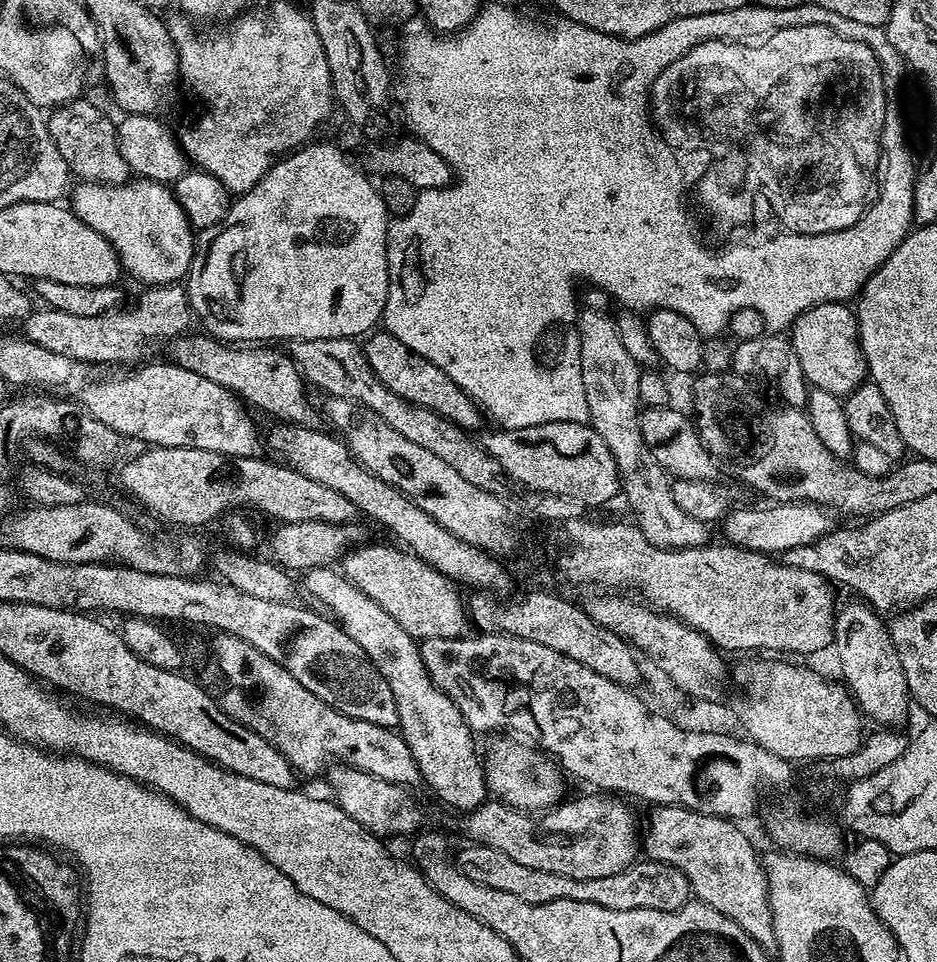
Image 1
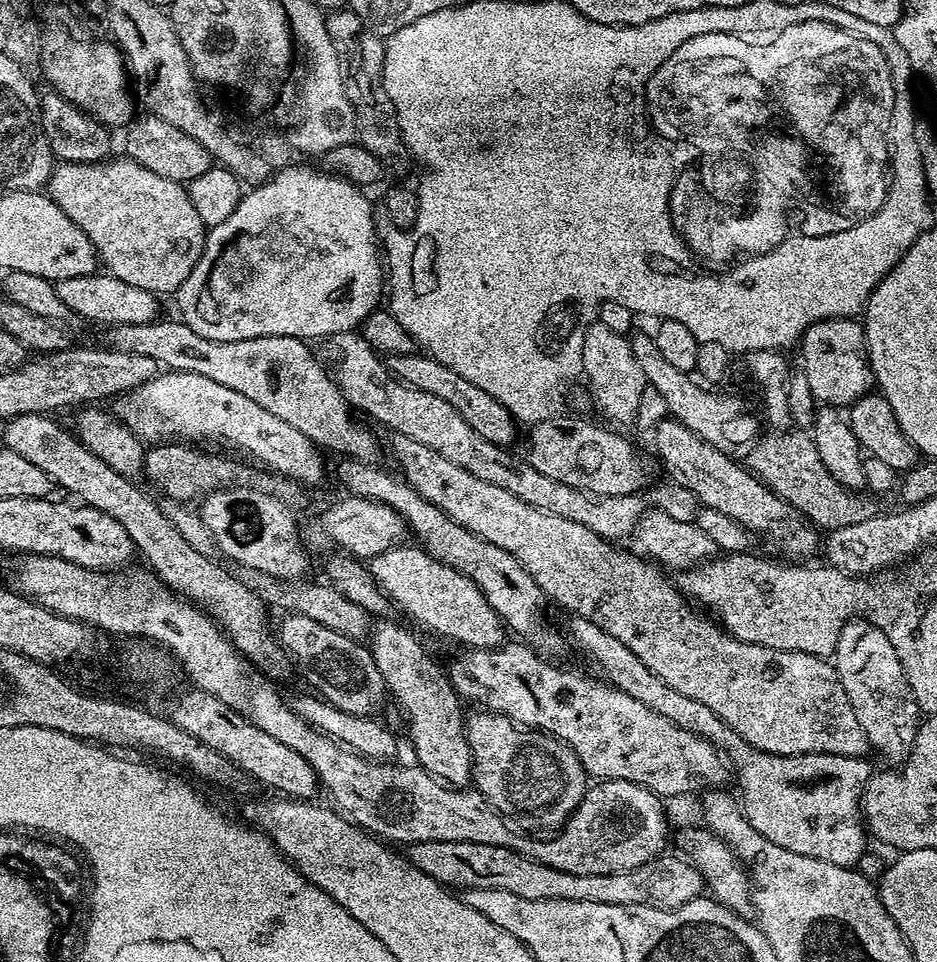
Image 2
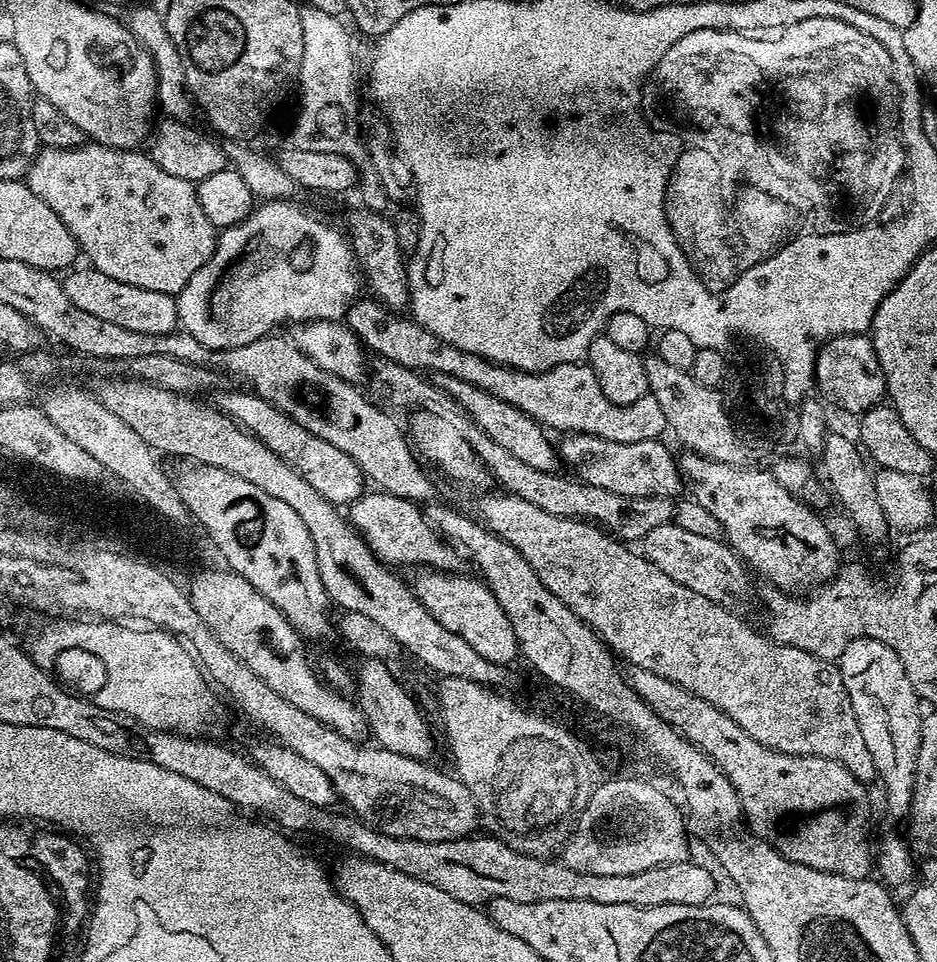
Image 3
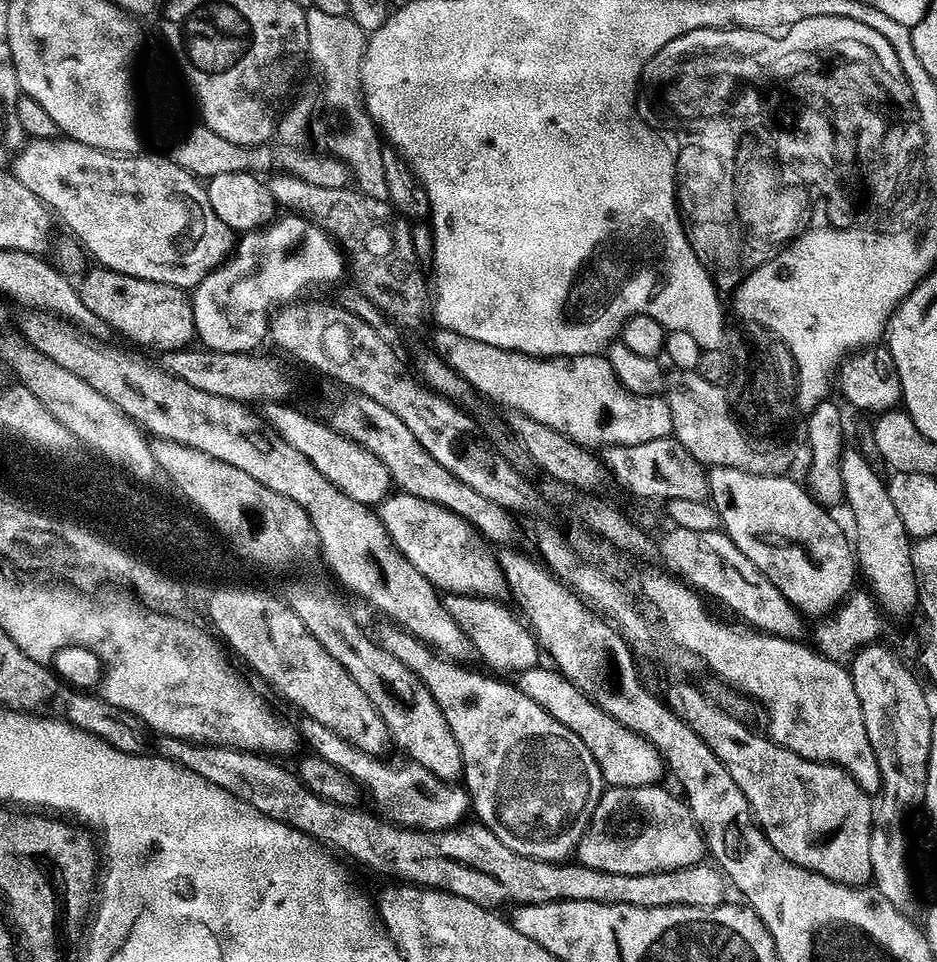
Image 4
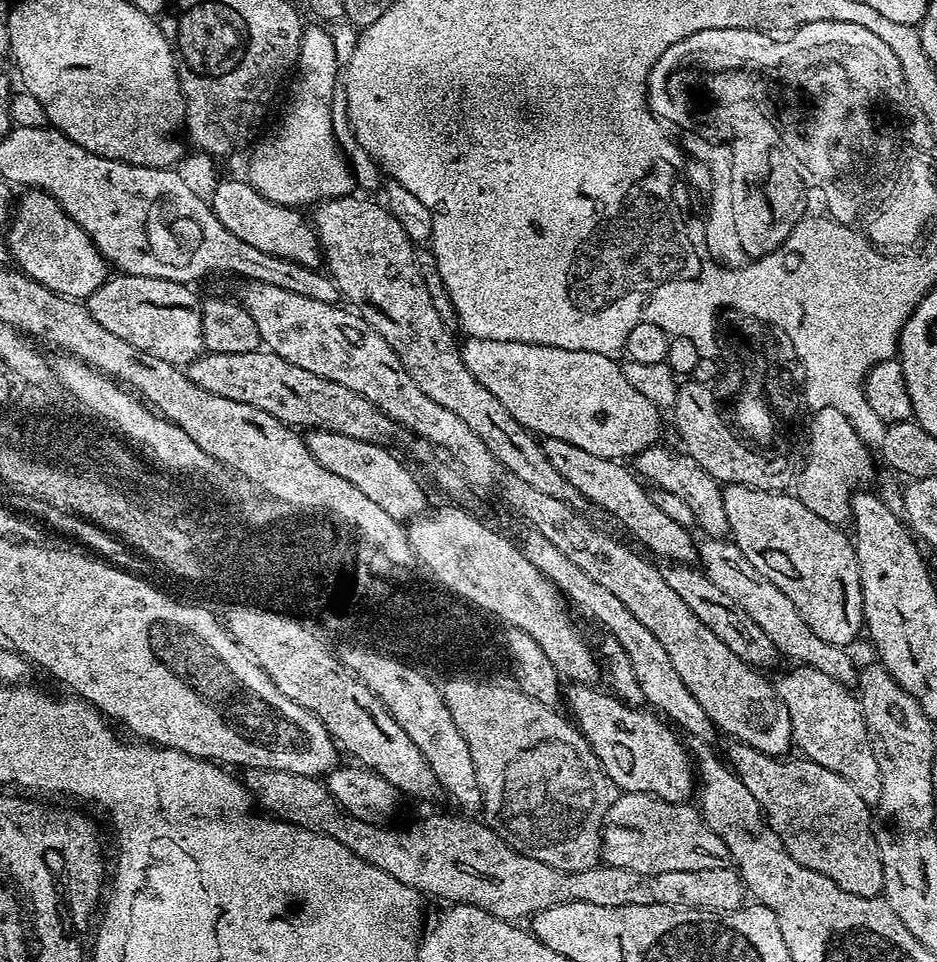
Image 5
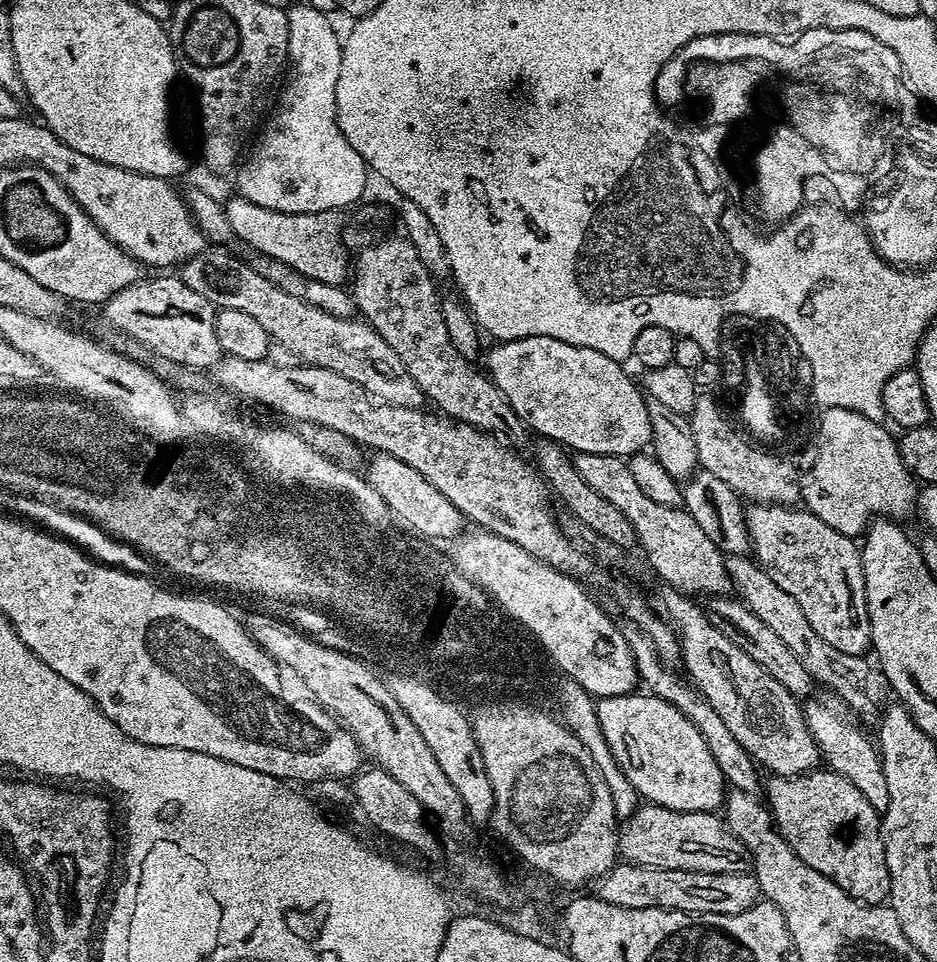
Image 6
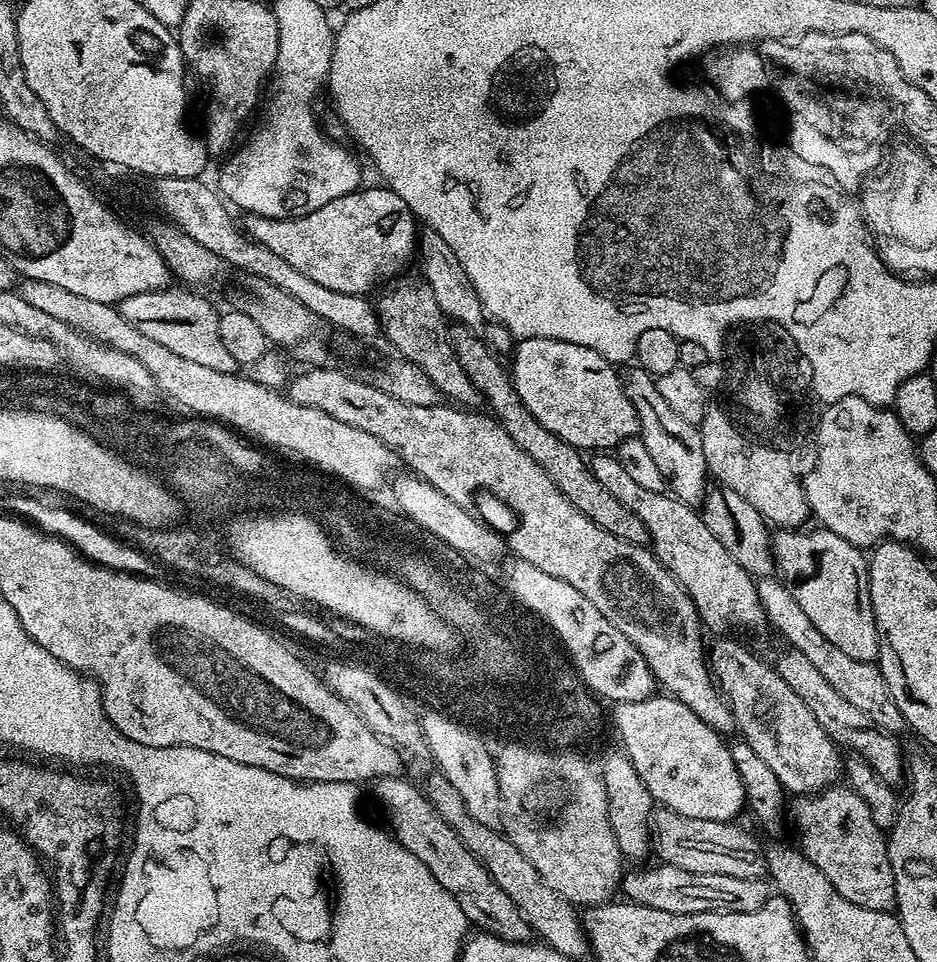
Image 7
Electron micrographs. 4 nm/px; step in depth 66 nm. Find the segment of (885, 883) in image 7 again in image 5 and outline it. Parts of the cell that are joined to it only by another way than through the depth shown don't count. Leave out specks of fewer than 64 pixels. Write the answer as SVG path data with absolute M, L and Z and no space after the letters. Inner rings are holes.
M739 742L729 745L727 763L742 786L754 794L758 806L764 811L764 819L799 864L831 876L833 882L847 892L858 892L861 896L883 893L884 875L882 858L876 849L876 828L868 821L871 816L873 819L874 812L858 798L858 790L854 790L846 778L807 758L788 760L767 756L754 750L754 746ZM832 860L836 863L834 870Z

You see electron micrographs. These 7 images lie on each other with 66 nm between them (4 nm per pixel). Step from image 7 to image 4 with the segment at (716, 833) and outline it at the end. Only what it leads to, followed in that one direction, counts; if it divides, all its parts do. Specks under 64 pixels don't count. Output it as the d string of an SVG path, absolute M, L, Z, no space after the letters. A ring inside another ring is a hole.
M647 784L641 788L616 788L605 791L598 806L592 811L588 829L584 831L584 837L575 850L575 859L606 874L669 872L701 863L706 856L706 845L700 827L694 822L692 811L675 791L667 792L660 787L656 784Z

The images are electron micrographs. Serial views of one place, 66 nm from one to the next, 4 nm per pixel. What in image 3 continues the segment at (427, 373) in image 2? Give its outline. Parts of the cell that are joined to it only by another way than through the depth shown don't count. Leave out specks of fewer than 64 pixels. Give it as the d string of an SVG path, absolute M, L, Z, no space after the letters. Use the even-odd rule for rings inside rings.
M453 376L443 377L442 388L447 395L449 392L460 403L461 410L476 423L475 427L479 431L485 432L498 446L502 446L502 450L510 450L510 454L514 454L514 458L522 458L522 462L526 462L526 466L534 466L534 470L555 472L560 468L562 457L557 445L554 440L552 444L551 438L548 437L551 435L546 431L544 425L539 424L533 416L518 410L518 406L514 406L510 402L502 402L497 396L486 390Z

